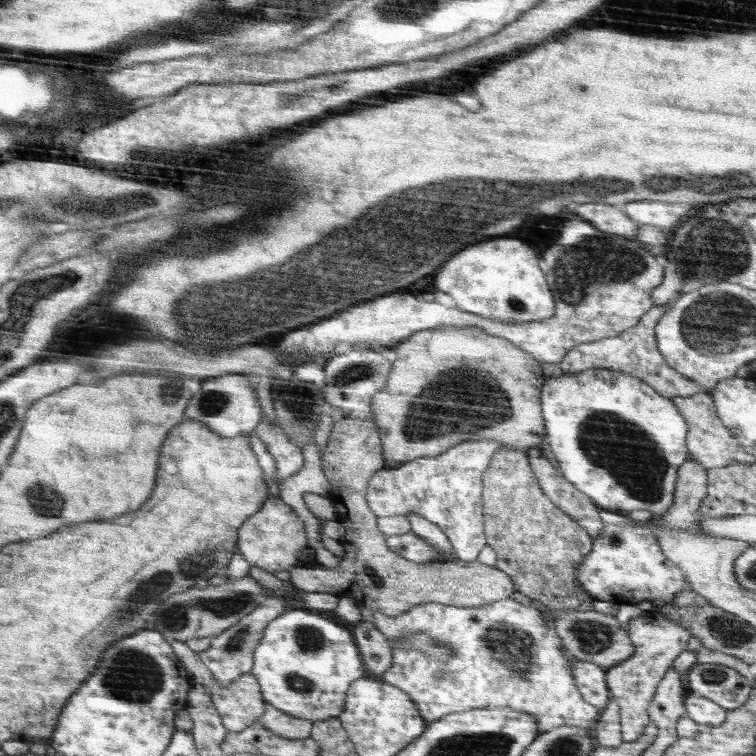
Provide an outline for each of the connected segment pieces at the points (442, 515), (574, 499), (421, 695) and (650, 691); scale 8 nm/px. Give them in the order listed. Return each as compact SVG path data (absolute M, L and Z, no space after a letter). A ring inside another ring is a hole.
M468 440L438 456L414 459L398 468L384 468L370 477L366 491L368 508L377 517L407 517L414 512L426 518L441 528L458 559L472 562L484 548L482 470L490 467L490 459L502 448L505 447L496 440Z
M540 446L528 448L527 456L534 472L536 472L542 491L549 496L554 505L558 505L558 508L569 513L578 524L586 528L590 539L594 540L594 537L602 531L604 526L600 508L588 495L580 492L561 475L560 469L552 465Z
M508 597L472 608L430 602L414 606L400 616L386 616L382 612L374 612L373 616L378 630L390 639L390 643L394 643L394 664L379 678L409 693L427 723L468 709L510 707L534 715L538 721L538 734L562 725L574 725L583 729L590 728L594 735L601 714L596 705L584 700L582 692L578 691L578 686L574 683L572 663L568 655L564 655L566 648L562 639L556 635L556 611L552 610L555 625L546 625L544 615L534 606L524 605ZM418 631L428 633L434 643L450 647L454 654L448 660L436 660L424 656L418 650L402 649L396 644L398 637L406 637Z
M645 613L629 620L629 635L634 643L634 655L605 670L609 692L614 696L620 708L621 734L623 742L632 742L644 733L649 726L649 707L666 672L672 667L674 659L686 650L688 640L692 636L690 630L682 628L682 624L668 620L657 613Z

